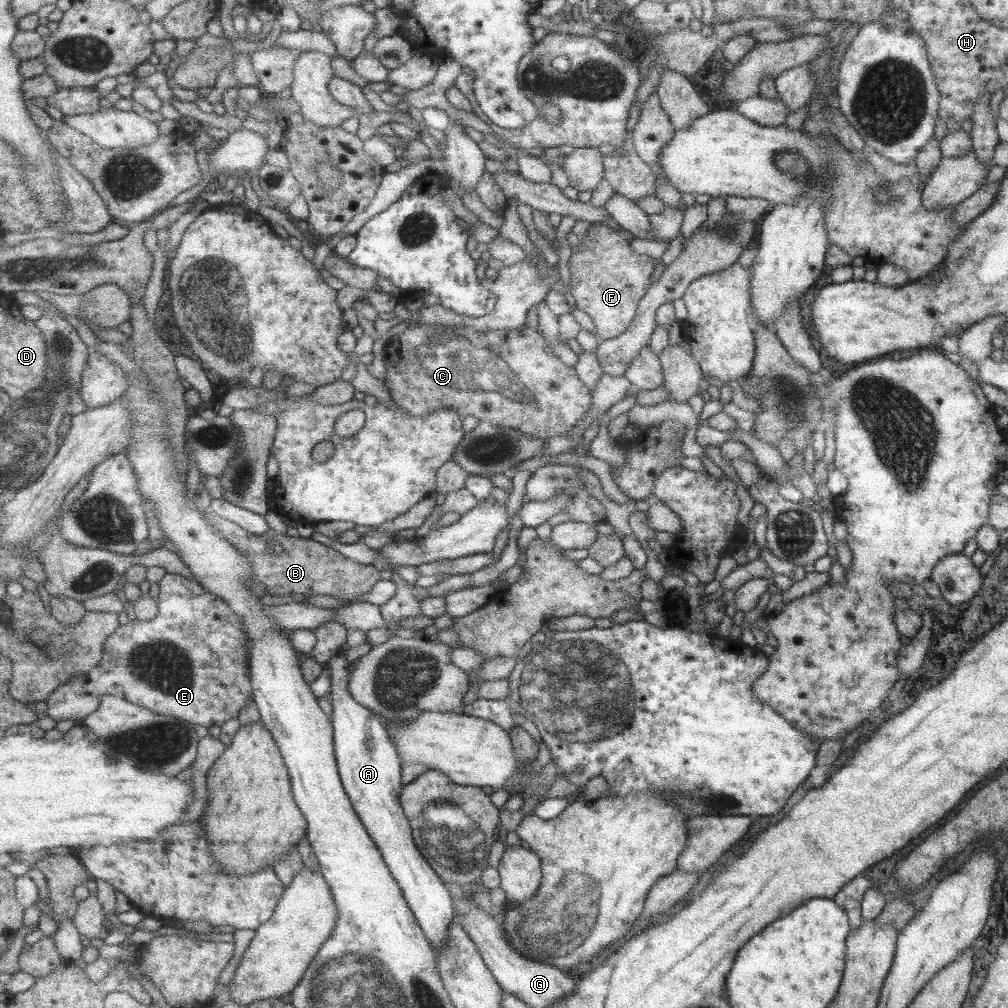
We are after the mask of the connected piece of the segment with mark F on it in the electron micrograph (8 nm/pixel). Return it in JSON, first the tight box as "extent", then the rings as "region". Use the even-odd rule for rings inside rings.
{"extent":[570,223,657,340],"region":[[[591,223],[586,239],[570,260],[572,293],[578,308],[590,316],[599,340],[616,338],[635,320],[639,302],[647,293],[657,260],[634,253],[630,241],[602,223]]]}

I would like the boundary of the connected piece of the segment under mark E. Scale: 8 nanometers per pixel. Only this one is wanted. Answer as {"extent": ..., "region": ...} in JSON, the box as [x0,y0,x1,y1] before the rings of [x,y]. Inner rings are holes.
{"extent":[47,572,255,728],"region":[[[167,572],[166,576],[160,581],[160,614],[154,620],[136,619],[134,623],[123,625],[112,637],[106,646],[106,656],[98,666],[95,666],[91,672],[80,673],[76,678],[64,683],[55,693],[48,698],[47,716],[52,717],[56,721],[61,720],[84,720],[91,714],[94,714],[102,702],[103,694],[111,694],[141,704],[148,707],[150,710],[156,711],[158,714],[181,718],[188,722],[200,724],[208,728],[212,726],[224,726],[226,722],[230,722],[232,718],[239,718],[245,708],[248,708],[255,702],[255,686],[252,676],[252,651],[248,646],[250,643],[249,632],[243,630],[243,618],[226,602],[222,597],[219,597],[215,592],[212,592],[206,586],[202,586],[200,582],[196,582],[190,578],[186,578],[183,574]]]}

